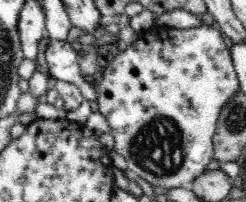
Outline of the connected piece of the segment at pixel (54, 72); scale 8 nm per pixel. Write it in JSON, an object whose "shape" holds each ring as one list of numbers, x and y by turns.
{"shape":[[51,40,45,59,47,67,44,69,51,83,64,81,78,86,84,98,96,101,96,85,92,80,87,80,80,74,80,60,70,47,69,42]]}

